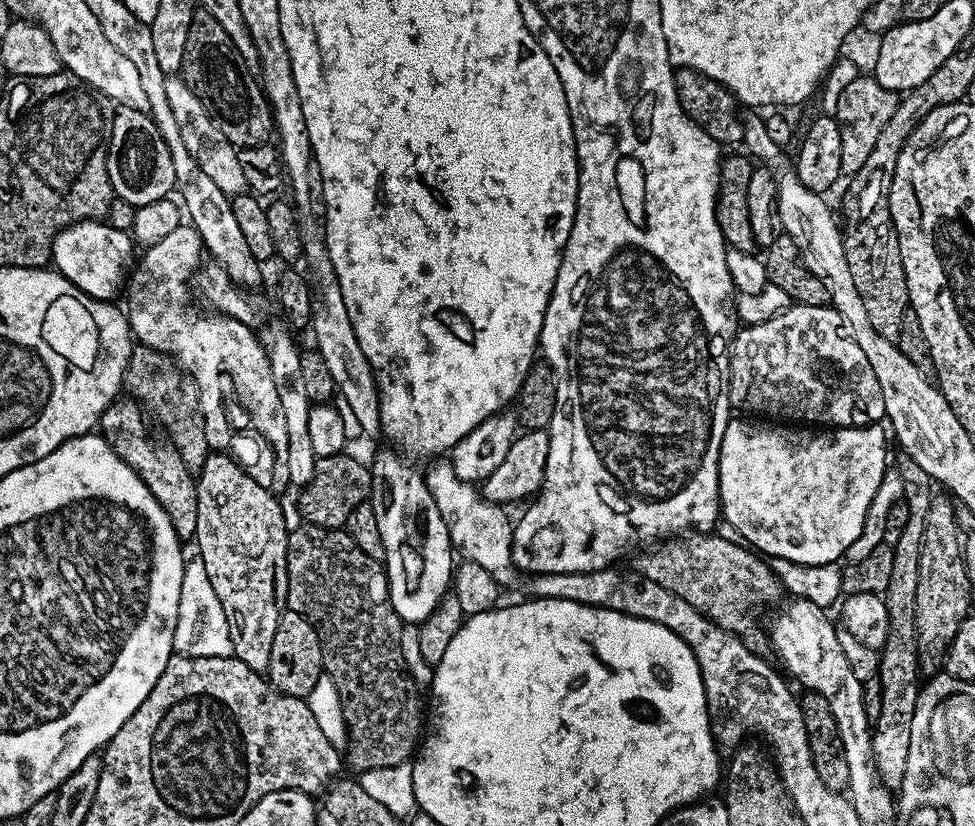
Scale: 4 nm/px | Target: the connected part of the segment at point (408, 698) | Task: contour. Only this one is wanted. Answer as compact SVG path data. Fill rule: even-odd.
M300 522L300 525L297 528L295 525L288 534L288 599L286 604L291 611L302 614L312 623L320 639L324 672L332 679L334 686L338 690L338 698L342 702L342 710L344 711L344 720L348 723L347 763L349 760L356 767L355 771L357 773L369 772L371 768L385 768L386 766L409 763L421 743L422 729L426 724L426 712L425 709L420 709L421 689L404 665L402 630L405 625L402 623L400 615L393 610L388 597L388 574L385 565L381 561L370 558L363 550L358 550L354 538L350 538L347 531L339 528L319 528L316 524Z

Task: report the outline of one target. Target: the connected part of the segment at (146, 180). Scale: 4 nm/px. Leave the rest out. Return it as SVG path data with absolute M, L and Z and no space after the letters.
M123 106L115 109L108 139L108 173L115 199L130 202L136 209L165 199L176 188L170 150L148 112Z

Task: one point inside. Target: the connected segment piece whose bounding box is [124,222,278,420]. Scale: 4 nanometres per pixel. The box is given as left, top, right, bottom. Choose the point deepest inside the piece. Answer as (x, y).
(160, 313)

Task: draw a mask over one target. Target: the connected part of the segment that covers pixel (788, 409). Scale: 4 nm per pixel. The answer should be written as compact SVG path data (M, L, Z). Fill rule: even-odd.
M793 303L769 321L741 327L728 353L728 403L733 409L741 408L744 414L779 418L784 422L807 422L812 426L825 420L828 426L863 428L885 419L882 386L874 378L874 366L866 362L866 354L862 354L858 342L854 342L831 306Z

